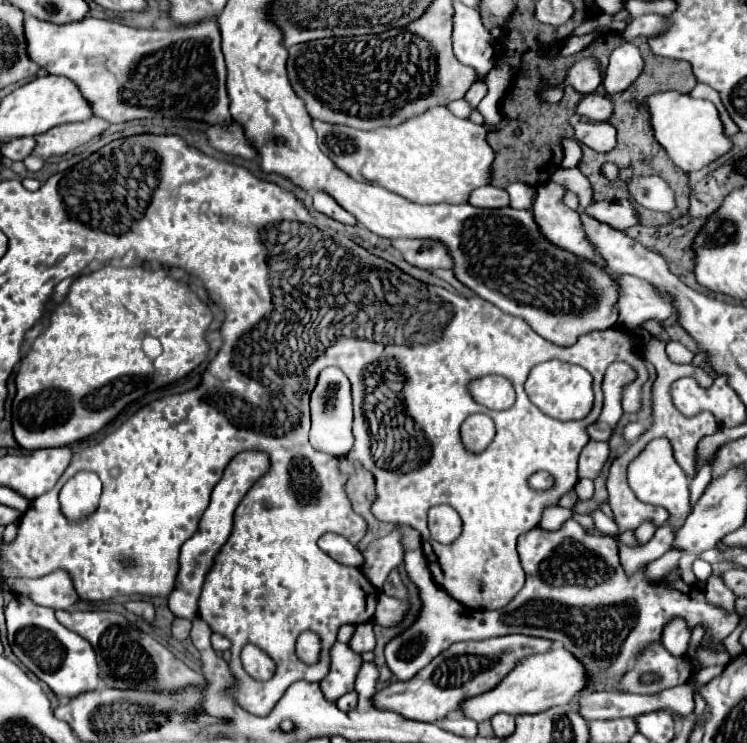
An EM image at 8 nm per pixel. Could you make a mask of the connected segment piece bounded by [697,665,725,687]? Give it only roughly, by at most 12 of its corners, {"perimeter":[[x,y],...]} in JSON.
{"perimeter":[[725,665],[703,667],[697,677],[699,687],[721,675]]}

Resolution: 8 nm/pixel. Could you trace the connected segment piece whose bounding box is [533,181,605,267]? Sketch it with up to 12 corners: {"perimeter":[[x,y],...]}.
{"perimeter":[[539,185],[535,221],[557,247],[605,267],[585,245],[567,189]]}

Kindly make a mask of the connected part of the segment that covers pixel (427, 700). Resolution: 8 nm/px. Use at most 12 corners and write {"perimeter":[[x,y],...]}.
{"perimeter":[[525,635],[453,643],[373,705],[435,723],[489,691],[551,641]]}

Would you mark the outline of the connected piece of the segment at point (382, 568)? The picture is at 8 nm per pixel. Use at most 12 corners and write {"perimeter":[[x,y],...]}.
{"perimeter":[[401,529],[375,539],[363,551],[363,573],[381,589],[403,563]]}

